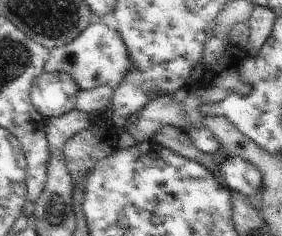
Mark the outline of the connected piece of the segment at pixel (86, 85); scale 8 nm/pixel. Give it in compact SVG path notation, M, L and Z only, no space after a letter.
M102 22L87 25L83 33L71 43L50 50L43 72L69 73L79 90L93 89L102 85L109 85L116 90L129 69L133 69L133 65L129 61L127 47L121 41L118 31Z

